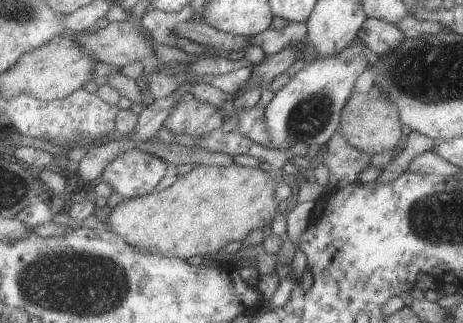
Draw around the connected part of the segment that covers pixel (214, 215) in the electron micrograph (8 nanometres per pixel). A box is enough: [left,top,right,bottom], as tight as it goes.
[108,163,278,259]

